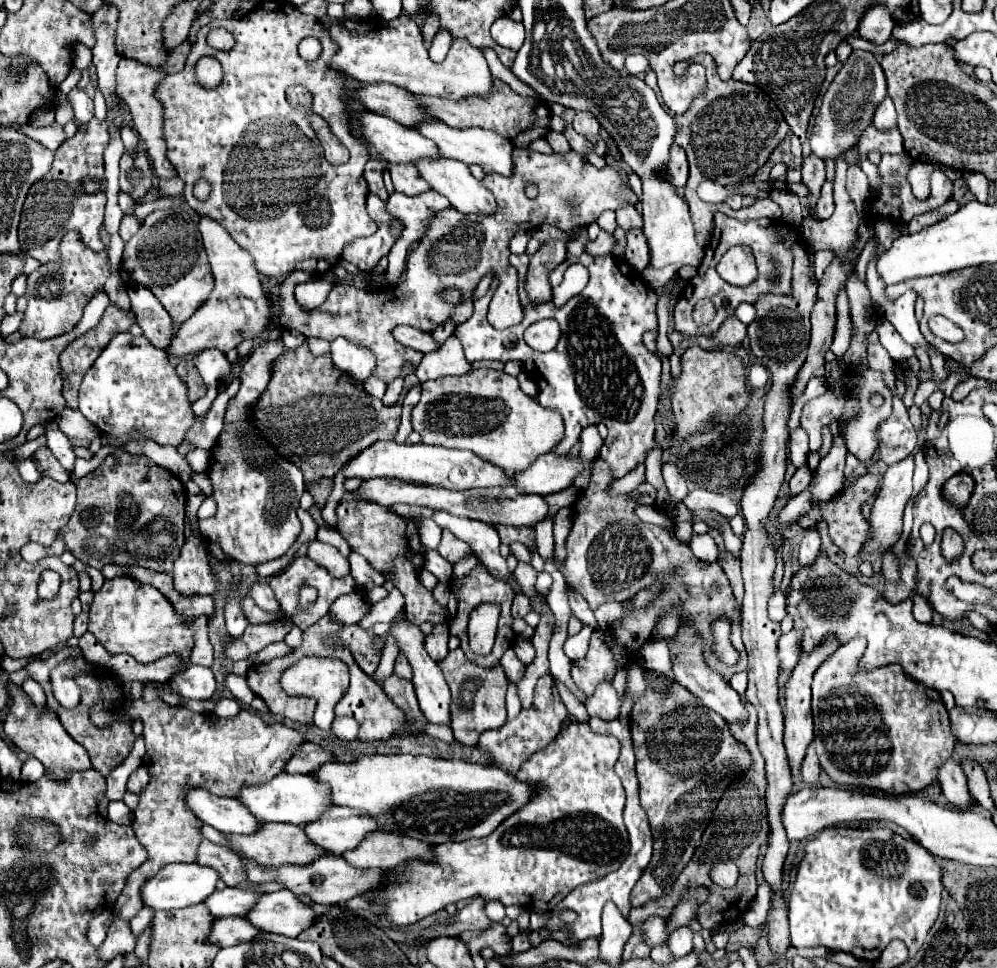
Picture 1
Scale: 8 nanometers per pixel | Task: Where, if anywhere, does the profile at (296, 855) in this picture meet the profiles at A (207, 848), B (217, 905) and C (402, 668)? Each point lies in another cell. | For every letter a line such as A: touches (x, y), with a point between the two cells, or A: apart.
A: touches (235, 852)
B: apart
C: apart

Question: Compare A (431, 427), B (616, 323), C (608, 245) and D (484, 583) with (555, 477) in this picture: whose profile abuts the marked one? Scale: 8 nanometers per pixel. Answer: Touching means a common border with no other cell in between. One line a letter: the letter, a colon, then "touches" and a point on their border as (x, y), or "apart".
A: touches (532, 463)
B: touches (559, 454)
C: apart
D: apart

